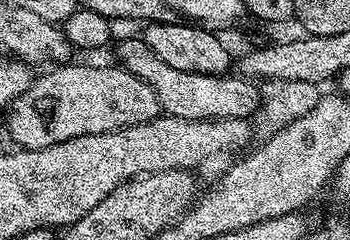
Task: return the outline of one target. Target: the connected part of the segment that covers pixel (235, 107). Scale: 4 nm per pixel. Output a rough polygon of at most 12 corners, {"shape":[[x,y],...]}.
{"shape":[[138,35],[116,61],[156,91],[161,112],[250,119],[263,90],[241,75],[176,71]]}

